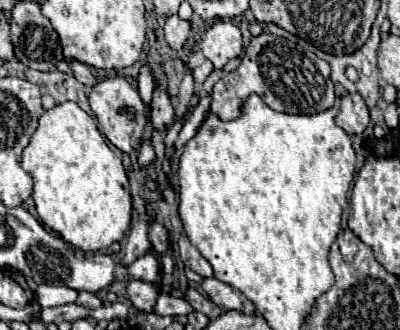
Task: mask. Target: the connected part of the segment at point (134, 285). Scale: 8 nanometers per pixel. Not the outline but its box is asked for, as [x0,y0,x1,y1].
[128,281,158,313]

